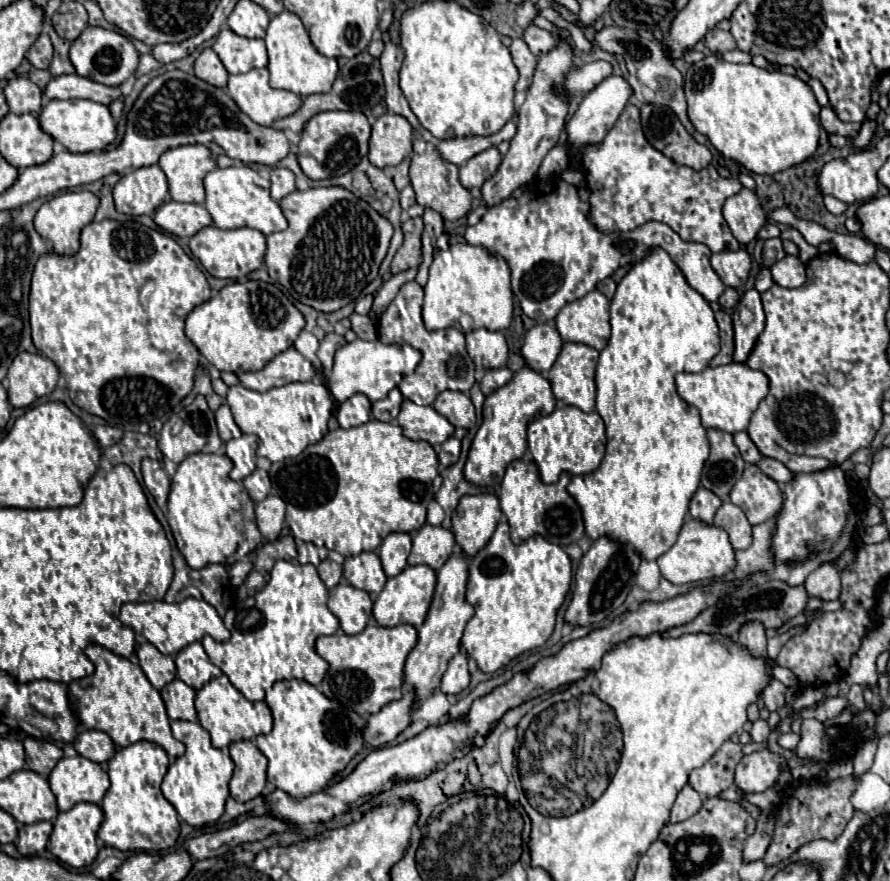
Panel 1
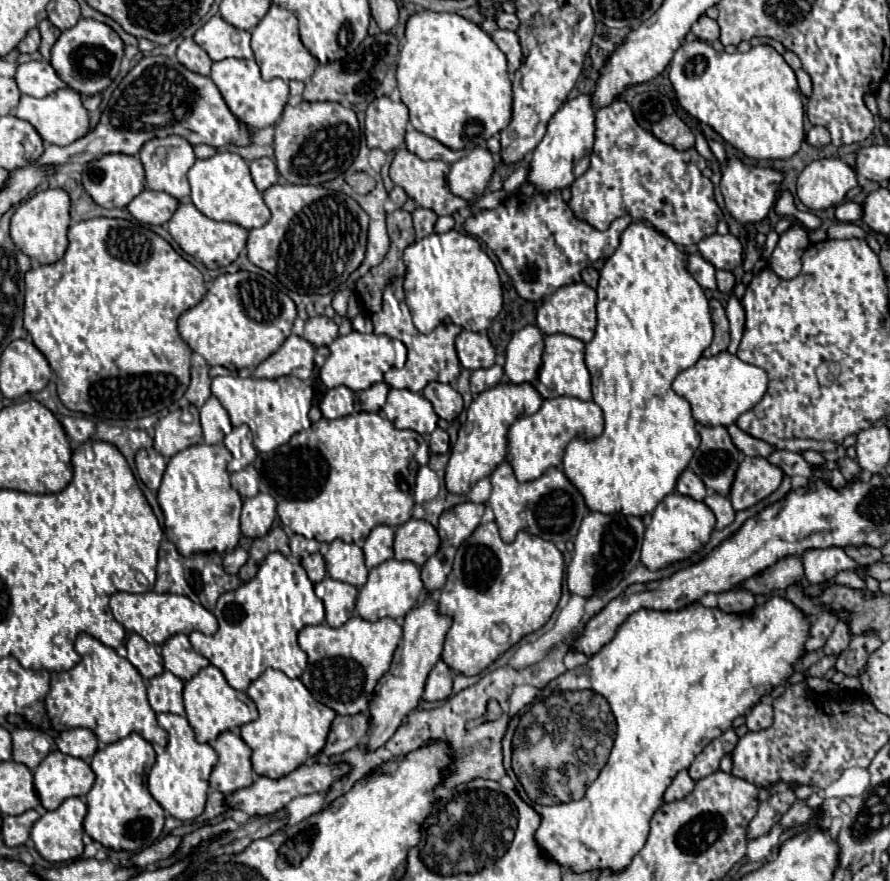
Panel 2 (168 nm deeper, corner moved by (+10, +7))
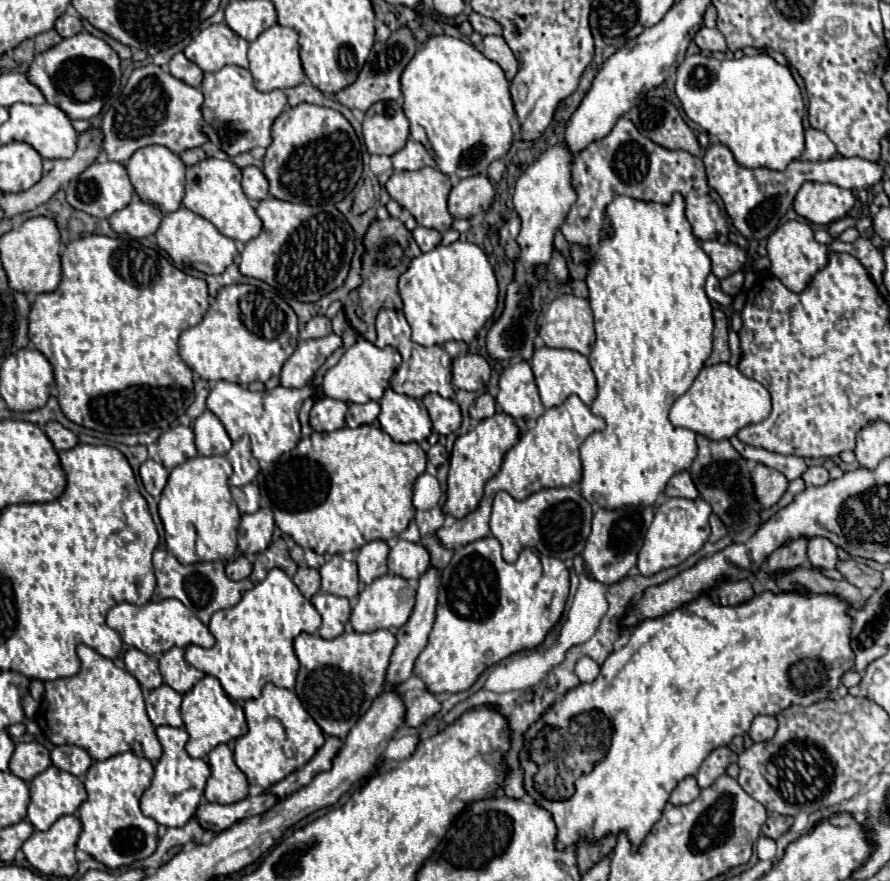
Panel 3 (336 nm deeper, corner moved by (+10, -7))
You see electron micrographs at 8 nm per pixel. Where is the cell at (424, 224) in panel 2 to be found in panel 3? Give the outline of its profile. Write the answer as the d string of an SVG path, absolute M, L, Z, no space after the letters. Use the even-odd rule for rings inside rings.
M416 226L412 230L412 236L418 242L418 246L420 246L422 252L430 252L430 250L434 250L442 242L442 234L438 230L424 228L424 226Z

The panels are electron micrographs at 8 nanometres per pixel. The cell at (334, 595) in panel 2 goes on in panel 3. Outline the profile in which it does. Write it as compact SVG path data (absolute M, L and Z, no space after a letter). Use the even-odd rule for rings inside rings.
M326 592L314 594L310 602L322 616L322 626L320 626L318 634L326 640L340 636L344 632L348 618L350 618L350 602L346 598L332 596Z

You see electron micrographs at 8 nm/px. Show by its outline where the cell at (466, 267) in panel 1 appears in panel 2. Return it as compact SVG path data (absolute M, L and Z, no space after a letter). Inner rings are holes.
M456 230L430 234L406 248L404 262L406 306L422 334L430 334L438 324L446 322L458 324L464 330L486 332L490 322L500 314L502 286L496 266L472 236Z

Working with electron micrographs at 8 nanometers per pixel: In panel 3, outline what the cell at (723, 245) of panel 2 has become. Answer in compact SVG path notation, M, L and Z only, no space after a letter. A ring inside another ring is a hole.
M704 240L702 248L712 260L712 274L720 280L738 272L746 264L746 250L742 250L738 244L720 244L718 240Z

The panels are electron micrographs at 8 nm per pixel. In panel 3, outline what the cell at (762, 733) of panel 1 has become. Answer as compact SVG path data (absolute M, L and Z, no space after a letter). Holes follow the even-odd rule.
M756 716L748 734L754 742L764 742L774 736L776 728L778 728L778 722L774 716Z

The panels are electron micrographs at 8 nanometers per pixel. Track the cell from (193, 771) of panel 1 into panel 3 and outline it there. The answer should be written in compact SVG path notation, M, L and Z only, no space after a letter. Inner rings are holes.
M158 726L156 736L164 748L156 772L152 778L150 788L142 794L140 798L140 808L146 816L156 820L162 826L184 826L196 812L200 798L204 794L206 780L210 776L210 766L206 760L190 758L184 750L184 744L188 740L188 732L184 728L174 728L174 726Z

